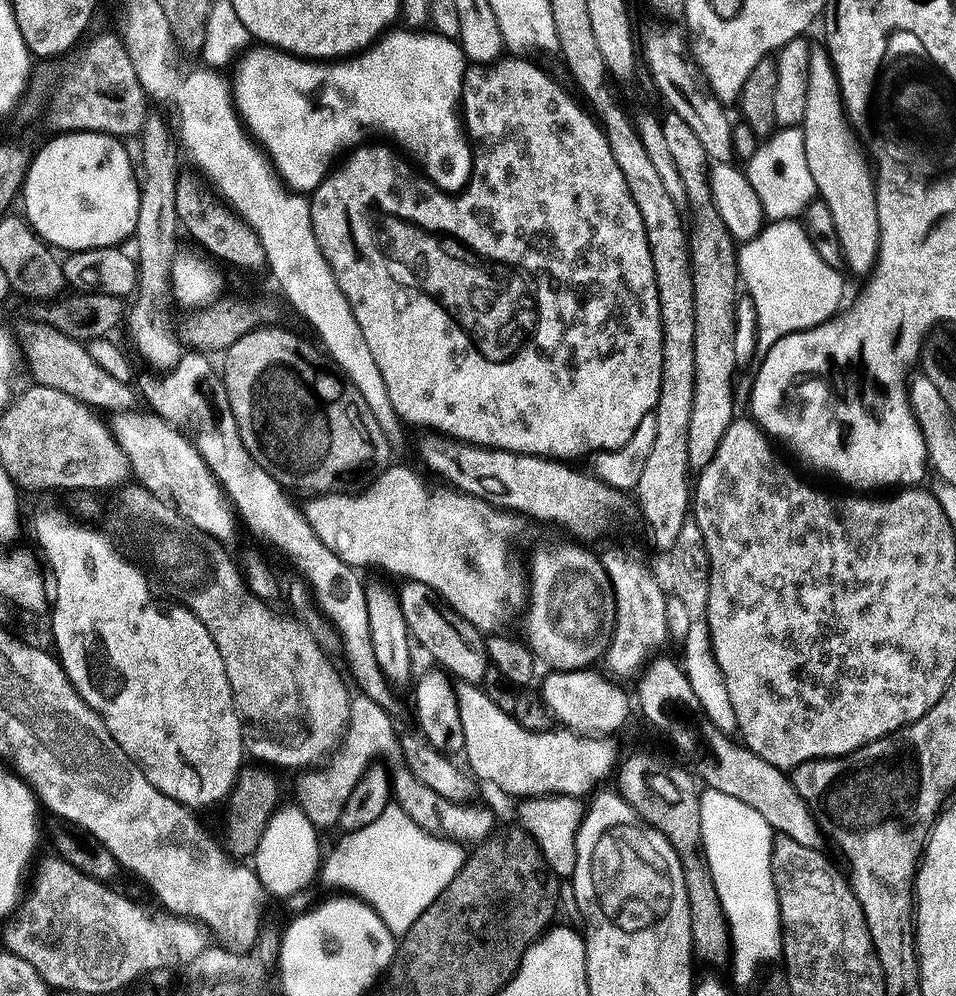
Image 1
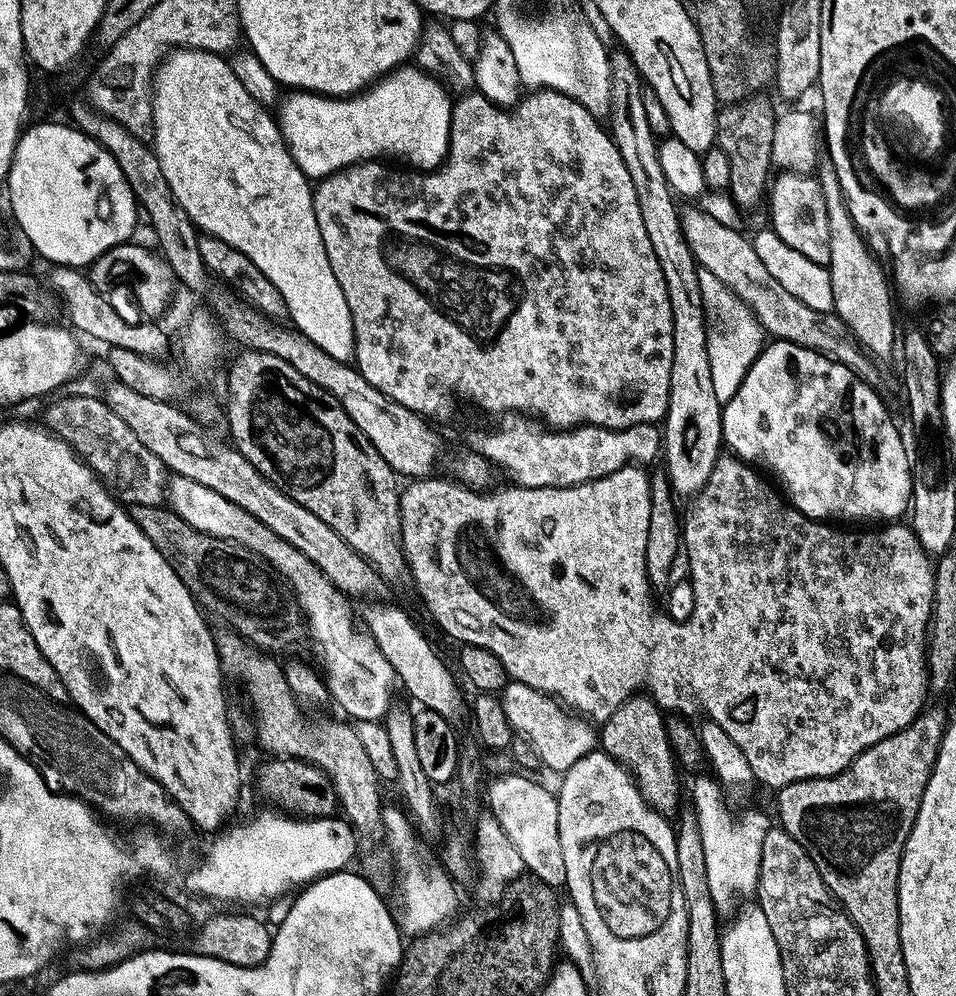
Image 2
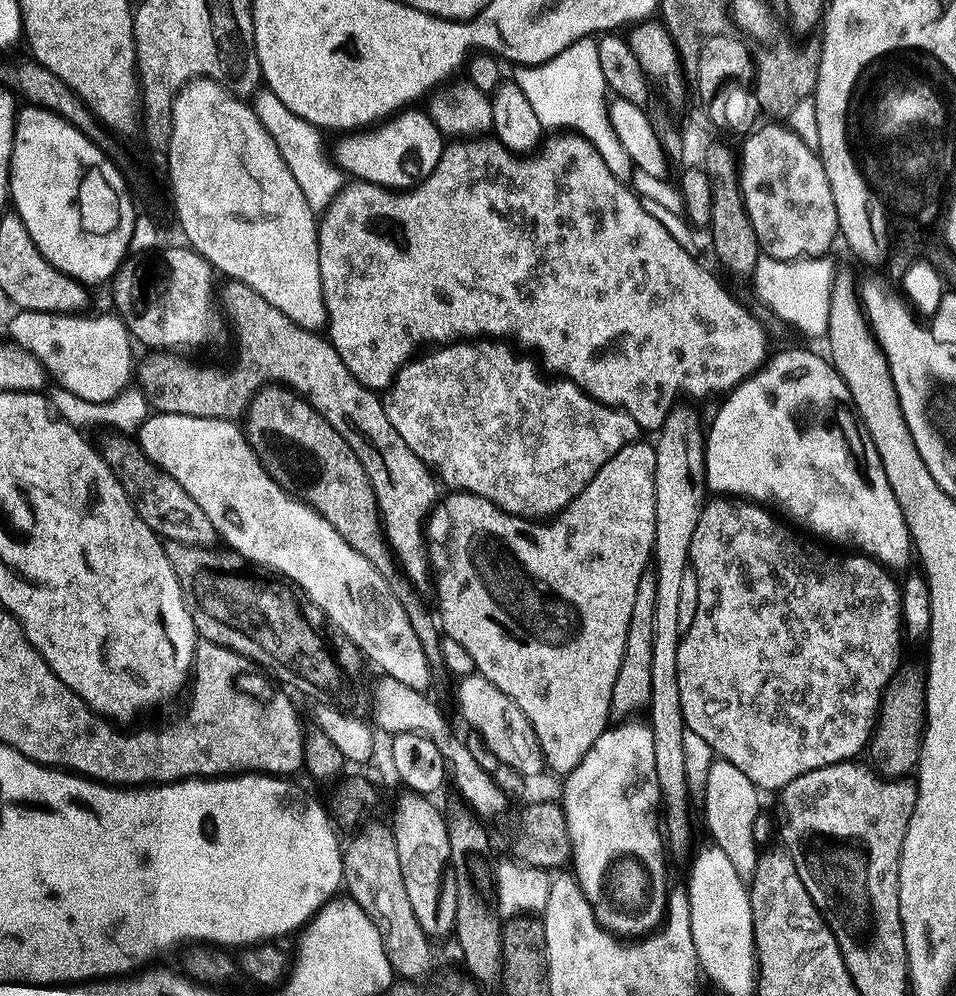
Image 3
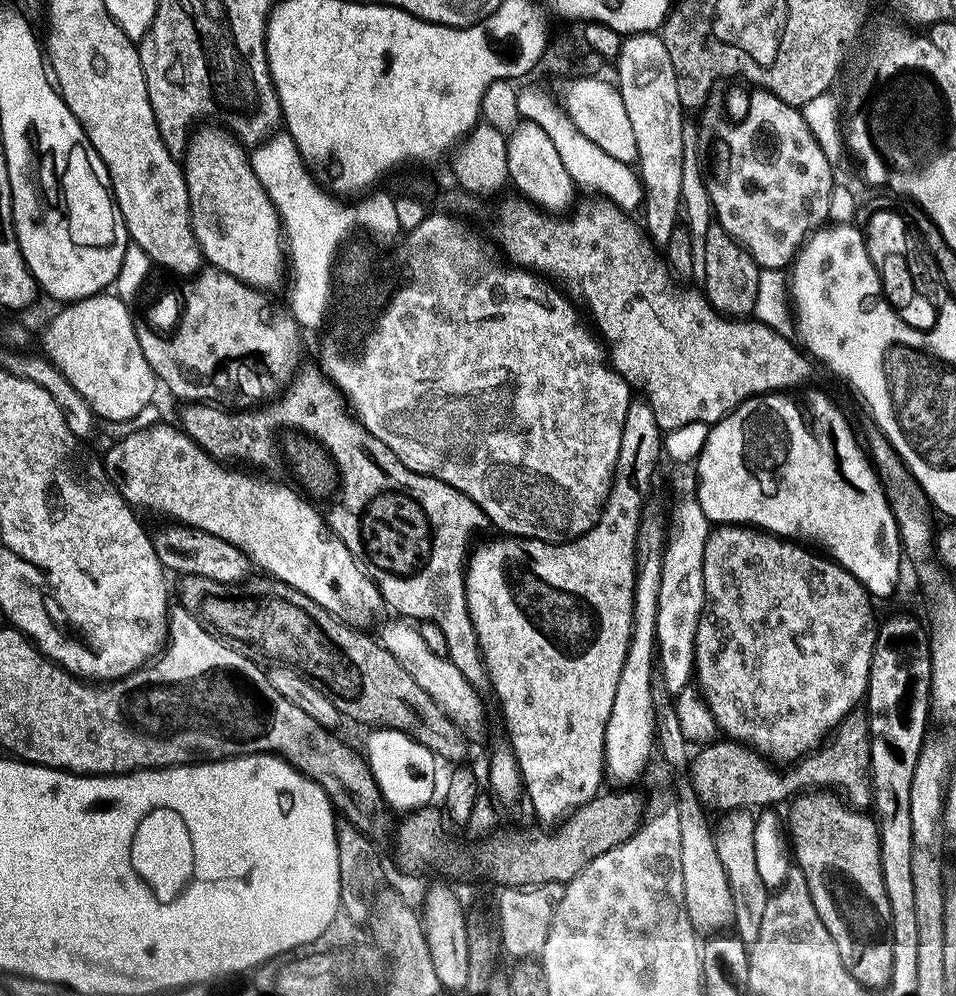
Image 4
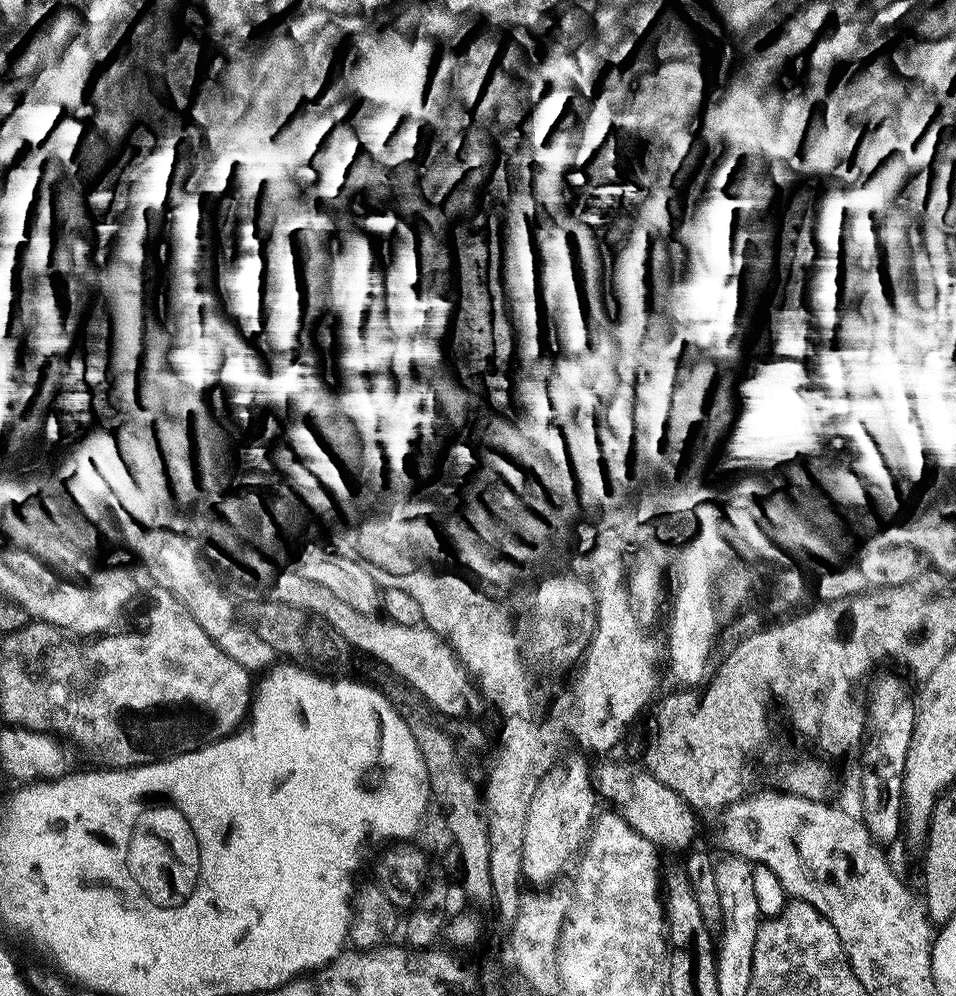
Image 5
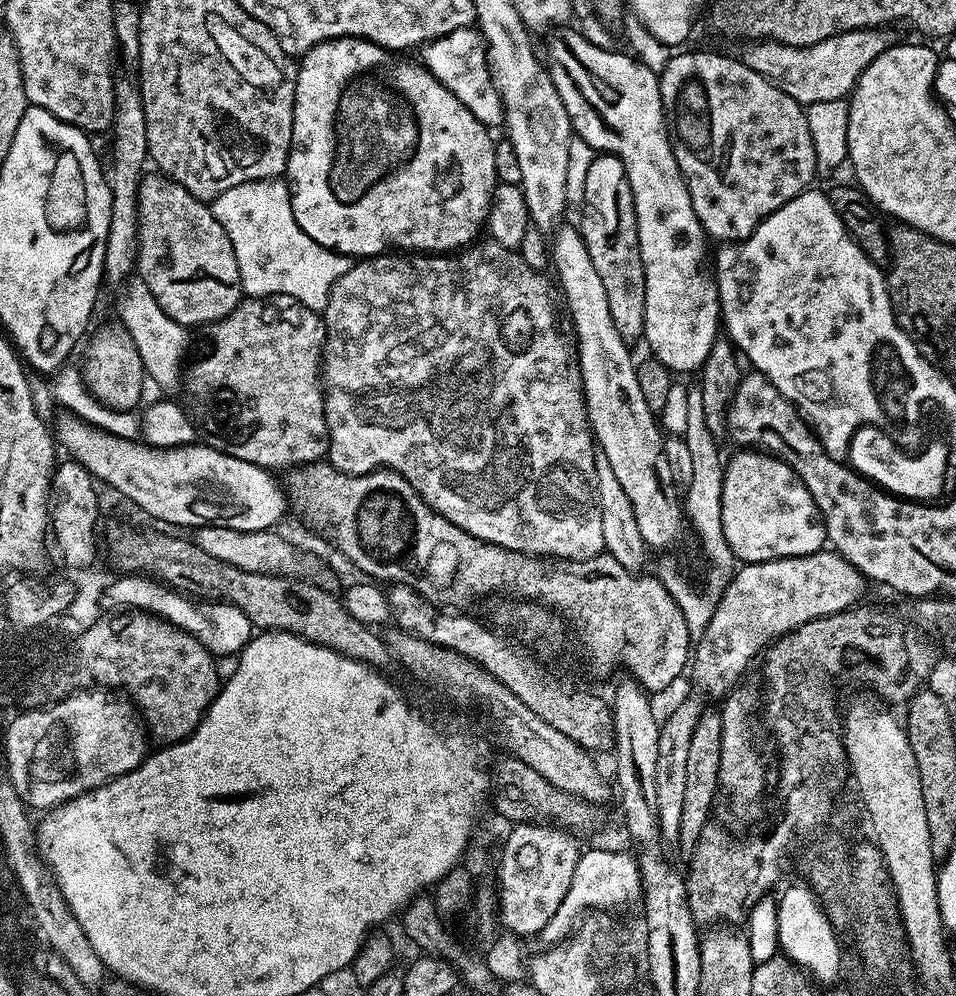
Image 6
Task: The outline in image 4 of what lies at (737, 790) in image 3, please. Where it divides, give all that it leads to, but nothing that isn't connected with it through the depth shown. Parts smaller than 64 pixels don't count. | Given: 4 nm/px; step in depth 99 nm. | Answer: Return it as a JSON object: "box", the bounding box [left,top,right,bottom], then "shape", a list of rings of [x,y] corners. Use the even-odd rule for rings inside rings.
{"box":[715,811,770,946],"shape":[[[731,811],[723,817],[724,825],[720,832],[715,833],[718,857],[721,858],[722,866],[725,867],[726,878],[729,879],[730,894],[733,896],[734,932],[745,945],[750,946],[758,938],[758,930],[762,928],[762,914],[766,914],[770,891],[763,884],[758,874],[757,855],[754,854],[754,832],[756,821],[751,811]]]}

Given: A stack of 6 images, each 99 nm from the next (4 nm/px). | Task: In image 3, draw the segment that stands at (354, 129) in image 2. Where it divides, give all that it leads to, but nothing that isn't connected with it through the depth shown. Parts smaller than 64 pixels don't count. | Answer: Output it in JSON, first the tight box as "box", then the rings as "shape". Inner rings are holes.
{"box":[334,110,446,190],"shape":[[[416,110],[397,114],[371,130],[353,132],[337,139],[340,141],[336,144],[336,156],[334,152],[336,167],[353,181],[393,190],[411,190],[429,180],[444,157],[446,137],[427,111],[412,111]]]}

